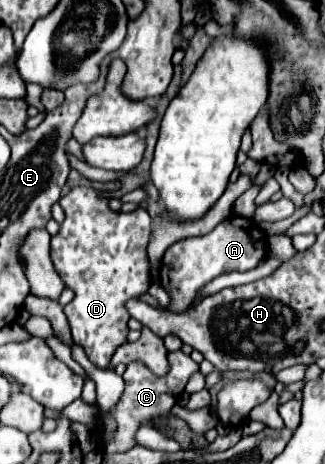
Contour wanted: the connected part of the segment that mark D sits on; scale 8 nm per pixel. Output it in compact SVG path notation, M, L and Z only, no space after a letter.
M74 187L60 199L64 209L64 221L60 223L60 231L50 239L50 257L54 259L54 269L62 275L62 283L74 291L74 299L64 307L68 317L72 339L84 347L88 359L96 367L106 367L114 351L126 341L128 335L128 311L126 301L136 299L150 287L150 263L146 255L146 245L152 229L152 219L146 209L136 209L132 213L112 211L108 207L108 199L102 197L102 191L92 187Z

